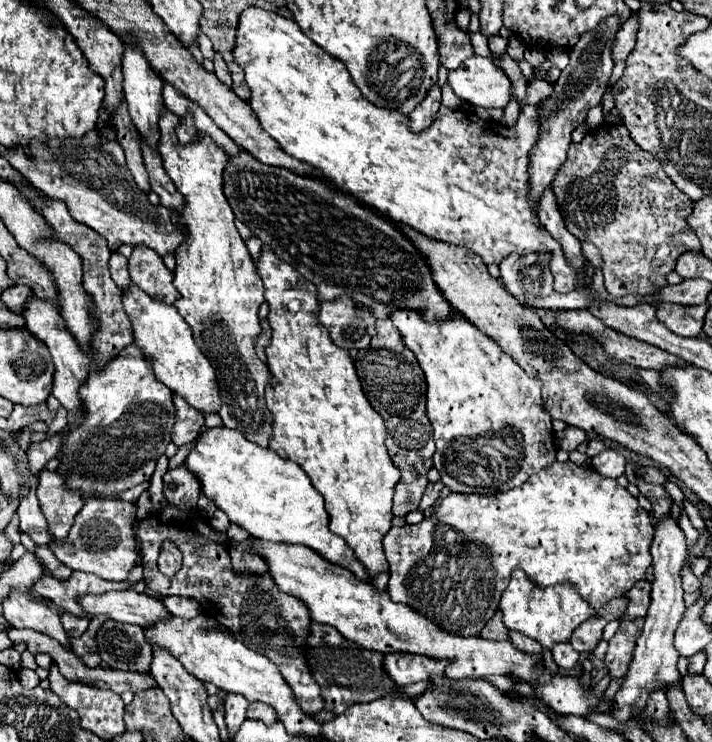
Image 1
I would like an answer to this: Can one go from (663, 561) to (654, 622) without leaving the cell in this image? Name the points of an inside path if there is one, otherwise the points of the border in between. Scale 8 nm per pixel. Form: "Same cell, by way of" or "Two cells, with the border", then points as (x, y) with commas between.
Same cell, by way of (667, 603)

